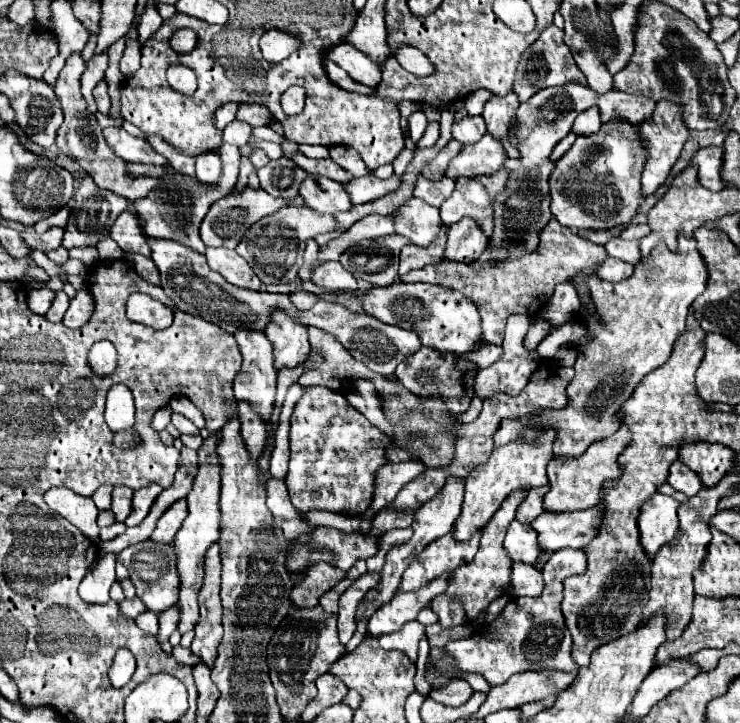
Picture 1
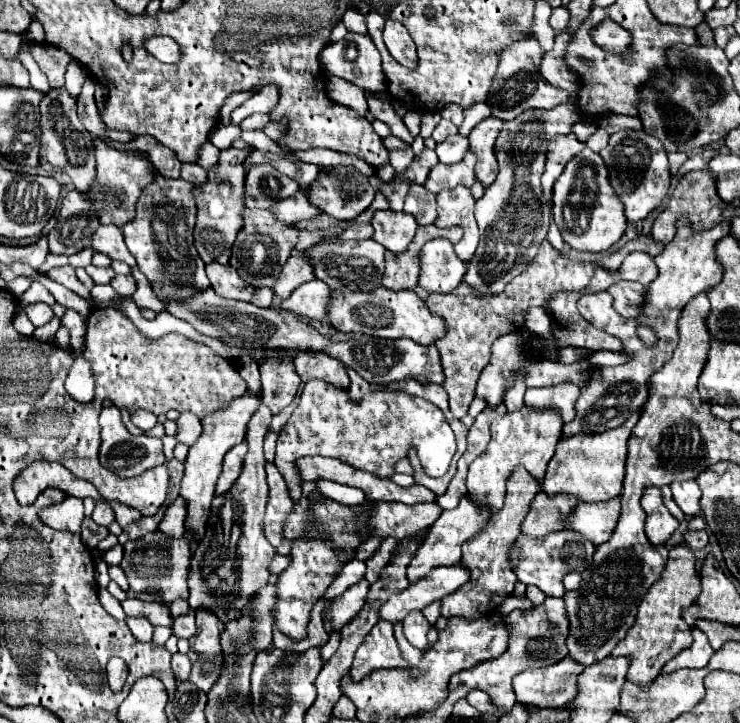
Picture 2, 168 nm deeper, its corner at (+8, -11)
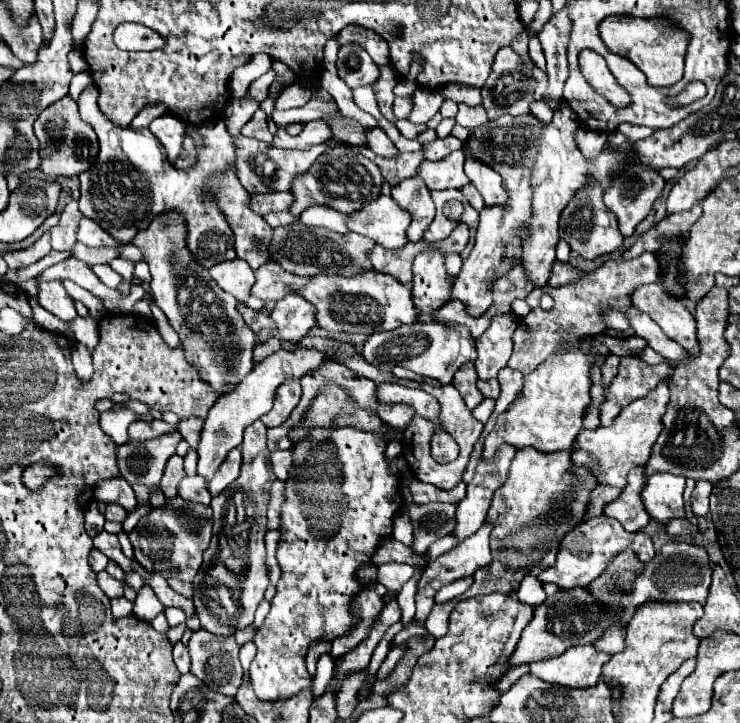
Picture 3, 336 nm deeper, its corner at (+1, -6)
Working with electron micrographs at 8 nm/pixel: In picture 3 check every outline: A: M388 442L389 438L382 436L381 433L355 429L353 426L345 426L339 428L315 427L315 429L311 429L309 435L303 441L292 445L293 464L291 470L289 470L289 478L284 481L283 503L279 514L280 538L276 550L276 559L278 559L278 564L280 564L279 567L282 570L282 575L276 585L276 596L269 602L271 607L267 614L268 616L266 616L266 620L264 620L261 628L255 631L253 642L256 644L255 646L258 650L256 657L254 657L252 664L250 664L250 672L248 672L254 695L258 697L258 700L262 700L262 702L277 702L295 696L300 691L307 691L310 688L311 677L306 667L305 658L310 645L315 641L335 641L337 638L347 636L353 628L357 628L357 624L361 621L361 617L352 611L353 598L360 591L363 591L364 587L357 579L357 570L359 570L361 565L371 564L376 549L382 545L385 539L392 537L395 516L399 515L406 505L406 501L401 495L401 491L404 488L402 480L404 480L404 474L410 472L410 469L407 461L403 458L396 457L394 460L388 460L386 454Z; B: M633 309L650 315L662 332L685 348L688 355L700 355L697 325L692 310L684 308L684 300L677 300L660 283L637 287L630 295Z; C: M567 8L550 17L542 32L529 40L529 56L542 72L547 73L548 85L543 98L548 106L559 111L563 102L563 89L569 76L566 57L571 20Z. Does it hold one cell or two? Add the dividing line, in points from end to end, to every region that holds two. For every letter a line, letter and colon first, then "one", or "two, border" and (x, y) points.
A: one
B: one
C: two, border (535, 36), (538, 38), (545, 58), (547, 72)

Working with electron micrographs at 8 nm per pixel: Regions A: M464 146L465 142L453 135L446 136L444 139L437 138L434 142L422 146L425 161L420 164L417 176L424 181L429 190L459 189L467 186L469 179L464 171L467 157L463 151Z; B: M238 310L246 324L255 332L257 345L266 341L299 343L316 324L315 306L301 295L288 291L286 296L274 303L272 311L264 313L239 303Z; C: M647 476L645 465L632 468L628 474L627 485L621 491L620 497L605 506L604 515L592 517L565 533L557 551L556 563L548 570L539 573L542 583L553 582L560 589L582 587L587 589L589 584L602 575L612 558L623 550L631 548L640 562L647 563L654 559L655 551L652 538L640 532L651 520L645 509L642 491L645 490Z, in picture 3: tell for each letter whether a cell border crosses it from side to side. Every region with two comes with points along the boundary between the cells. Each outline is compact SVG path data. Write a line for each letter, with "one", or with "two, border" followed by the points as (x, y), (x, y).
A: two, border (462, 150), (456, 149), (436, 160), (425, 160)
B: two, border (268, 312), (268, 318), (272, 322), (273, 327), (262, 327), (255, 333)
C: two, border (604, 515), (614, 518), (628, 531), (639, 531)

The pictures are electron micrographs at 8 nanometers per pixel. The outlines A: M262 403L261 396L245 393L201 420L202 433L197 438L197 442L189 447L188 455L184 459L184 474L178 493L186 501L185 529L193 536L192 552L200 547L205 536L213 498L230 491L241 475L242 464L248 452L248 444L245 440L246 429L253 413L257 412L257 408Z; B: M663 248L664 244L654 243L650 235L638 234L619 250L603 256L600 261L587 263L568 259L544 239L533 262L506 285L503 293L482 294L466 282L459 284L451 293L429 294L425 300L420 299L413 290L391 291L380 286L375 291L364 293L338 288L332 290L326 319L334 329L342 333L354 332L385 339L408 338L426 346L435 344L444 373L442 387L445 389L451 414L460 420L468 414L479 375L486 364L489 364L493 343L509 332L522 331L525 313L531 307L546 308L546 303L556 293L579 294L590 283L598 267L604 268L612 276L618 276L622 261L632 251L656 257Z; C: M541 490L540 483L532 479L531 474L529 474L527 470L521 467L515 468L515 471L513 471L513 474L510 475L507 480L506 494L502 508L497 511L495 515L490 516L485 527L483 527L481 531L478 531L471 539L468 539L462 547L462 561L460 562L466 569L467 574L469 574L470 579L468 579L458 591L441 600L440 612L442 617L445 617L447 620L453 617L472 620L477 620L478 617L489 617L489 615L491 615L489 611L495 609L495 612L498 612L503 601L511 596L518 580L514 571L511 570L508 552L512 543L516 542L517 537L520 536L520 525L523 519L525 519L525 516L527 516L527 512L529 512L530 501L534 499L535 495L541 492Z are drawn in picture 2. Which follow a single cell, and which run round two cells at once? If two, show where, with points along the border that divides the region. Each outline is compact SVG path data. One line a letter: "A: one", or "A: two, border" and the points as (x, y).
A: two, border (244, 440), (238, 442), (223, 456), (221, 472), (214, 488), (216, 495)
B: two, border (424, 300), (426, 306), (439, 315), (445, 323), (445, 333), (435, 343)
C: one

